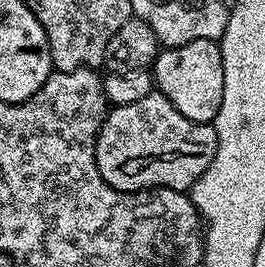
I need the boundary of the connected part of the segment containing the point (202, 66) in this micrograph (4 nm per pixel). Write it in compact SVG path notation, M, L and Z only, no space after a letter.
M199 38L178 48L158 51L151 65L156 91L161 92L191 122L212 124L219 114L219 102L223 100L223 54L218 41Z

